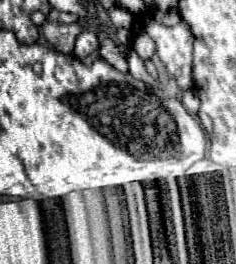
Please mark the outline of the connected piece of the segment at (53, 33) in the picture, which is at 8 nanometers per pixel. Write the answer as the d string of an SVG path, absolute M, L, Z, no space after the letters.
M45 21L43 23L45 39L59 51L59 53L73 53L73 41L77 37L75 25L55 25Z

